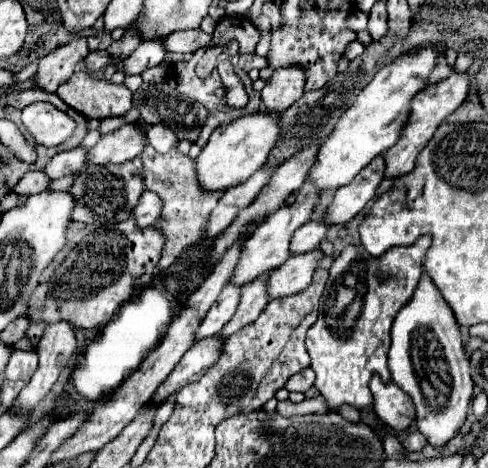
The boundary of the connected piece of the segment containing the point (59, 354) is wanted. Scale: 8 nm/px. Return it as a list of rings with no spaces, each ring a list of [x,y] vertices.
[[[59,321],[45,329],[39,347],[35,349],[39,355],[39,369],[17,397],[23,409],[33,409],[49,393],[59,373],[69,365],[71,357],[75,355],[75,349],[75,329],[69,323]]]

